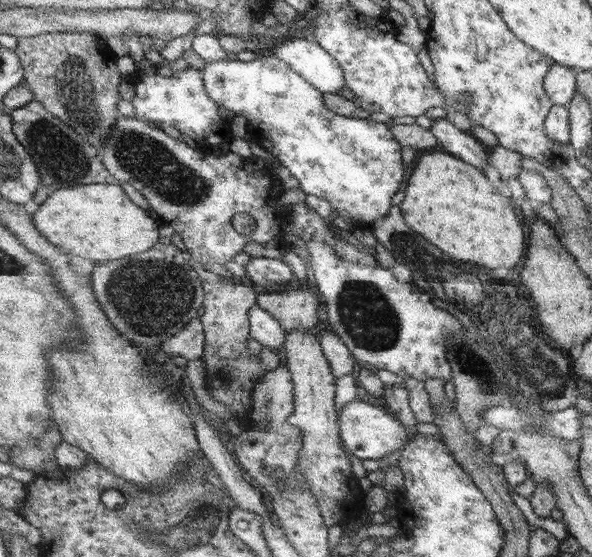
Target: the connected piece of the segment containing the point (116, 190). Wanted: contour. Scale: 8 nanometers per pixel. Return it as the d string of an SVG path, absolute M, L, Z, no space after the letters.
M87 184L87 186L75 185L73 188L59 188L53 190L51 198L41 203L39 210L32 216L36 227L40 233L48 238L50 242L58 246L67 248L71 254L89 258L93 262L109 262L109 260L119 260L131 256L133 252L145 252L151 250L159 242L161 232L159 227L162 222L157 222L151 215L123 192L121 186L113 184Z

